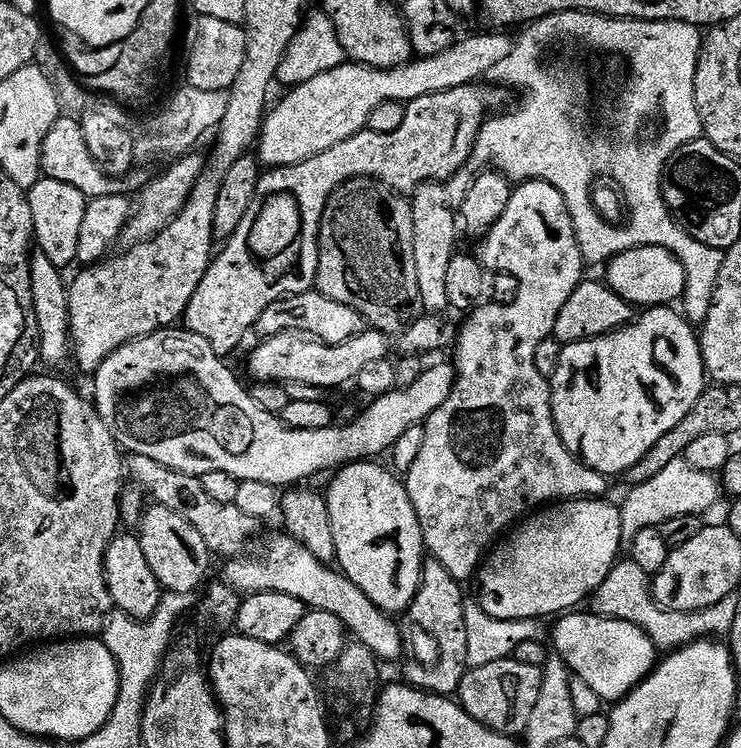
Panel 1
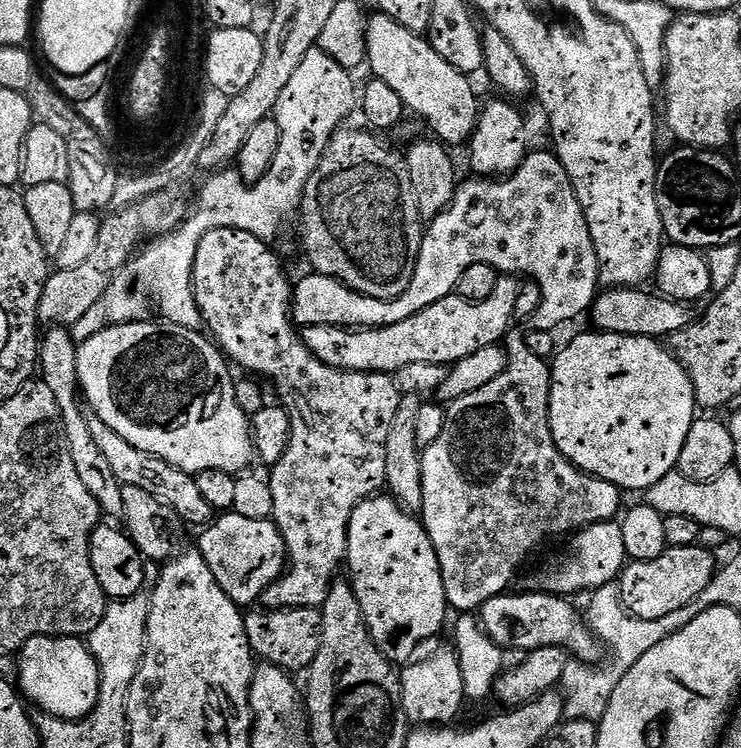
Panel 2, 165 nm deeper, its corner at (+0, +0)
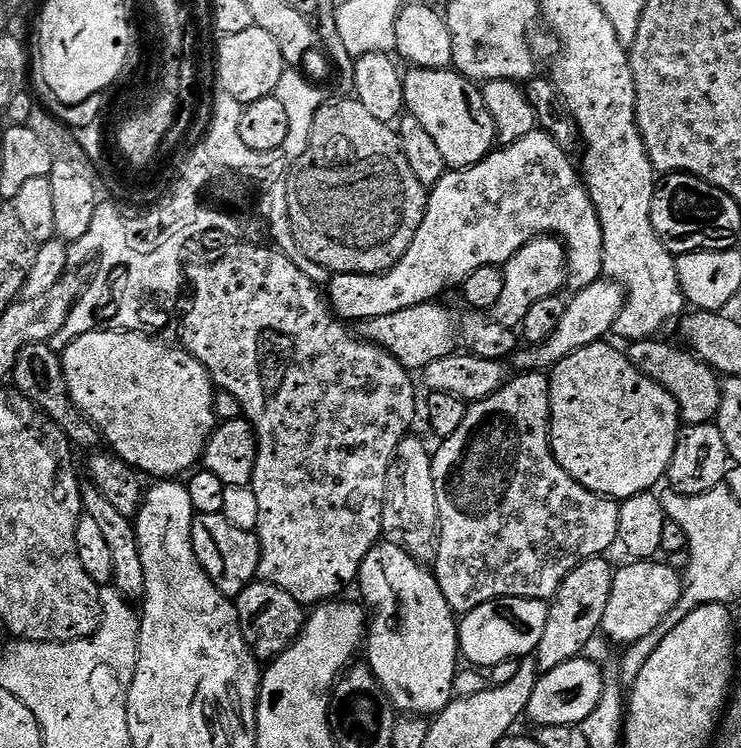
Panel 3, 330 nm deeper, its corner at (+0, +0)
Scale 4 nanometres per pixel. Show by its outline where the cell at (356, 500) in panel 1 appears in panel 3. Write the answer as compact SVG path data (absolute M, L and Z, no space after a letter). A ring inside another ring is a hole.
M381 542L372 547L362 562L359 588L359 599L366 609L368 667L397 713L411 714L416 718L435 717L454 698L453 684L458 673L456 660L461 659L458 620L446 602L446 594L442 594L435 575L402 546Z

